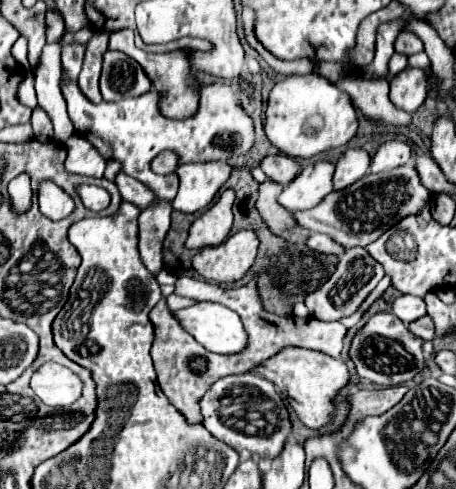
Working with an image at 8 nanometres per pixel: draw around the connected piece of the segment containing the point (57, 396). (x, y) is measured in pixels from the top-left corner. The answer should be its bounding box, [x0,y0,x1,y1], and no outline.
[30,362,82,406]

